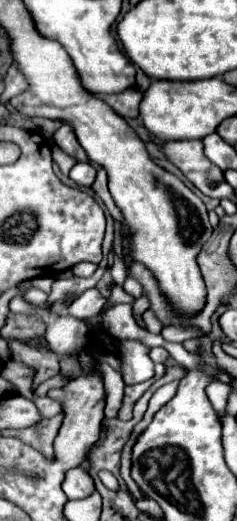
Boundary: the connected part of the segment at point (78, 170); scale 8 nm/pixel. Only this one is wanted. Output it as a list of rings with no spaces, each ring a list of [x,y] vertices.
[[[76,163],[70,169],[70,179],[82,187],[90,187],[94,183],[94,177],[96,177],[96,169],[92,163]]]

